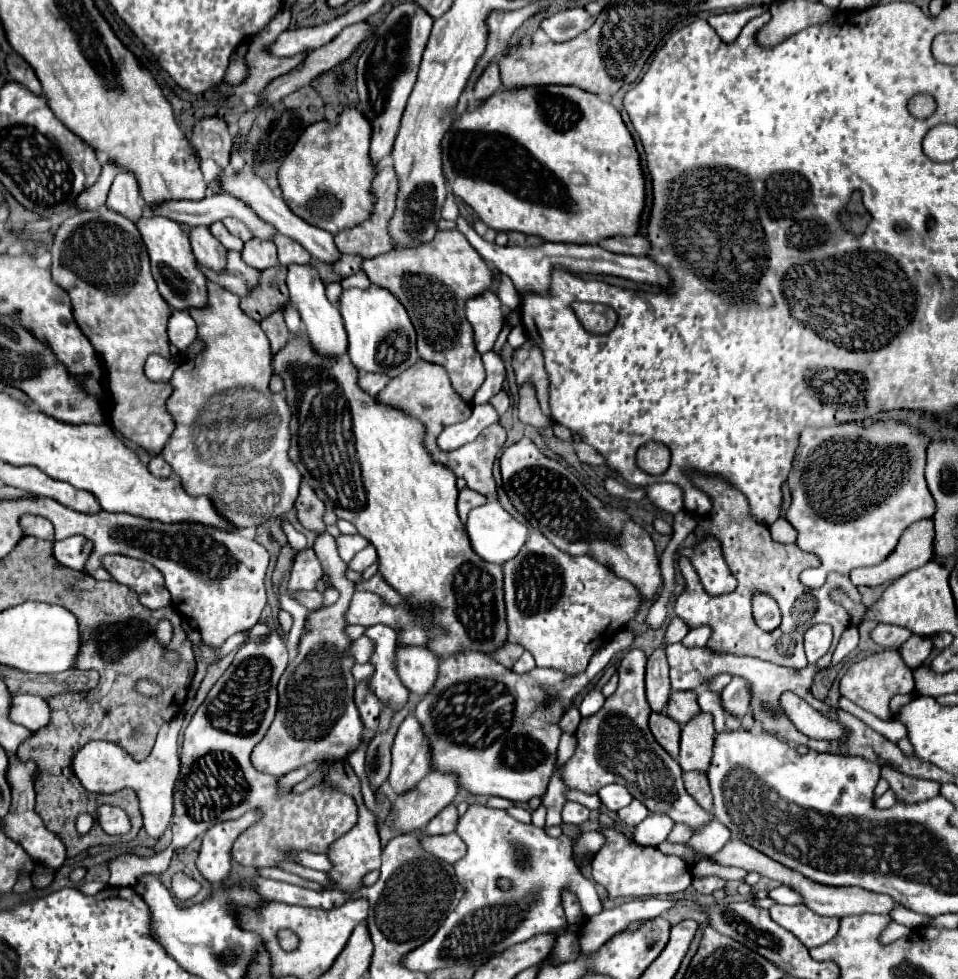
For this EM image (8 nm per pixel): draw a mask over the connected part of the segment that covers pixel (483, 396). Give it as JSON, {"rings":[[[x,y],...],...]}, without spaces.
{"rings":[[[493,350],[482,355],[482,361],[486,369],[486,379],[481,388],[475,392],[473,404],[489,402],[491,396],[495,396],[501,390],[501,384],[505,380],[505,366],[497,352]]]}

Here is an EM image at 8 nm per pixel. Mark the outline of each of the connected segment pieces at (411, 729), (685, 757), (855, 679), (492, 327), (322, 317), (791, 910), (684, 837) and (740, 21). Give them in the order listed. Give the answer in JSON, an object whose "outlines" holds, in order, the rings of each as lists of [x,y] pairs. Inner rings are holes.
{"outlines":[[[[407,716],[399,726],[393,742],[393,766],[389,774],[389,784],[397,794],[409,790],[433,770],[431,742],[427,740],[421,722],[415,716]]],[[[699,714],[691,722],[683,726],[681,732],[681,754],[679,754],[679,766],[689,770],[707,772],[713,756],[713,738],[715,728],[711,722],[711,714]]],[[[883,650],[855,662],[841,678],[839,690],[841,696],[849,698],[861,708],[887,708],[889,700],[895,694],[911,694],[915,690],[915,682],[913,682],[911,668],[903,662],[901,654],[897,650]]],[[[485,290],[483,294],[465,302],[465,318],[473,326],[475,346],[483,354],[493,348],[497,334],[503,326],[503,310],[495,292]]],[[[289,264],[287,266],[287,288],[291,294],[291,304],[299,310],[305,334],[309,336],[311,346],[319,354],[339,356],[347,350],[347,332],[343,330],[343,320],[339,318],[339,308],[331,304],[325,296],[325,284],[311,264]]],[[[775,904],[769,910],[769,914],[779,926],[783,926],[791,934],[795,934],[803,942],[803,946],[807,946],[807,948],[815,948],[815,946],[825,944],[839,930],[839,920],[823,918],[803,904],[801,906]]],[[[675,824],[675,828],[673,828],[671,834],[669,834],[669,840],[671,840],[671,842],[687,842],[691,836],[693,836],[693,830],[691,830],[689,826],[685,826],[685,824]]],[[[769,4],[765,6],[753,6],[753,8],[745,8],[745,10],[737,10],[737,12],[725,12],[725,14],[713,14],[707,18],[707,22],[711,24],[711,28],[719,34],[719,38],[727,44],[735,42],[735,38],[739,36],[741,28],[755,16],[763,14],[765,10],[769,10]]]]}

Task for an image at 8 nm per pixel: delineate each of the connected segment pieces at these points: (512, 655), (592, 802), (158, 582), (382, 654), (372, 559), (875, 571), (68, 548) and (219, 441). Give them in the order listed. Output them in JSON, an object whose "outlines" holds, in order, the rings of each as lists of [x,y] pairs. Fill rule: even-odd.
{"outlines":[[[[505,640],[505,644],[503,644],[499,650],[495,650],[495,660],[497,660],[499,664],[511,668],[511,666],[519,660],[521,654],[523,654],[523,646],[511,644],[509,640]]],[[[571,792],[569,794],[569,800],[575,800],[575,802],[579,802],[579,804],[583,804],[583,806],[587,806],[589,810],[599,810],[601,808],[601,798],[597,796],[597,794],[583,794],[583,792]]],[[[115,554],[103,558],[103,568],[119,584],[131,586],[139,594],[139,602],[143,606],[155,610],[171,604],[171,594],[165,588],[165,578],[155,566],[137,558]]],[[[375,624],[365,634],[375,642],[375,654],[369,660],[375,664],[375,674],[369,678],[369,686],[391,712],[399,712],[409,696],[395,666],[395,634],[385,624]]],[[[369,542],[367,548],[363,548],[351,562],[349,562],[349,568],[355,570],[355,572],[363,572],[365,568],[369,568],[371,564],[377,562],[377,550],[375,546]]],[[[923,519],[911,524],[901,536],[899,546],[893,550],[891,558],[883,560],[873,568],[859,568],[851,572],[851,582],[859,586],[881,586],[889,580],[897,580],[903,574],[927,564],[933,554],[935,537],[932,519]]],[[[71,536],[63,542],[55,542],[53,556],[63,566],[69,566],[73,570],[85,570],[85,564],[91,552],[93,552],[91,540],[87,542],[85,536]]],[[[207,282],[207,304],[203,308],[191,308],[189,314],[193,316],[193,320],[197,322],[197,340],[201,340],[205,346],[203,346],[203,354],[197,358],[191,358],[191,360],[185,360],[173,374],[173,378],[169,380],[173,392],[171,396],[167,398],[165,402],[165,408],[167,412],[171,414],[173,422],[175,422],[175,430],[167,442],[167,446],[163,448],[163,458],[171,464],[173,472],[177,476],[183,478],[183,488],[189,492],[189,494],[207,494],[213,502],[215,502],[215,508],[221,512],[221,514],[227,514],[227,518],[251,518],[259,524],[271,520],[271,518],[279,518],[283,516],[285,512],[289,512],[293,508],[293,502],[299,494],[299,486],[301,486],[301,474],[299,470],[295,470],[295,464],[287,458],[287,450],[289,450],[289,440],[291,440],[291,434],[289,434],[289,406],[285,402],[285,394],[273,394],[269,390],[269,380],[271,380],[271,348],[269,348],[269,340],[267,336],[263,334],[261,326],[251,318],[247,316],[241,308],[239,308],[239,296],[229,292],[229,290],[223,290],[219,284],[215,282]],[[239,424],[247,424],[245,428],[245,434],[241,438],[241,450],[239,450]],[[241,478],[247,482],[247,486],[241,484]]]]}

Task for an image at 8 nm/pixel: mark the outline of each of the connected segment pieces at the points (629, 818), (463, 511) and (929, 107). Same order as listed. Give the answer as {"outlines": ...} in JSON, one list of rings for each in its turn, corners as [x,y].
{"outlines":[[[[633,800],[629,806],[619,810],[617,814],[619,814],[621,822],[625,822],[627,826],[637,826],[641,820],[645,820],[649,816],[649,810],[643,806],[643,802]]],[[[463,488],[463,490],[459,492],[459,500],[457,500],[459,518],[463,520],[463,524],[467,522],[467,514],[469,514],[469,510],[475,508],[475,506],[481,506],[481,504],[485,504],[485,502],[487,502],[487,498],[485,498],[483,494],[479,494],[479,492],[471,490],[471,488]]],[[[919,94],[915,96],[911,102],[909,102],[909,110],[913,116],[917,118],[927,118],[929,114],[933,114],[935,110],[935,100],[931,96],[925,96],[925,94]]]]}

